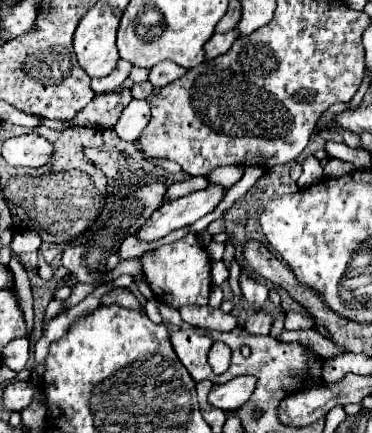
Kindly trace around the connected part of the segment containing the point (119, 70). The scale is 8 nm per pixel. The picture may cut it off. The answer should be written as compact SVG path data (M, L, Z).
M120 59L118 65L116 65L116 69L114 69L110 75L106 75L106 77L102 77L102 79L92 79L92 81L90 81L90 87L92 87L96 93L116 91L116 89L120 89L120 87L124 85L124 81L128 79L130 71L132 71L130 61Z

